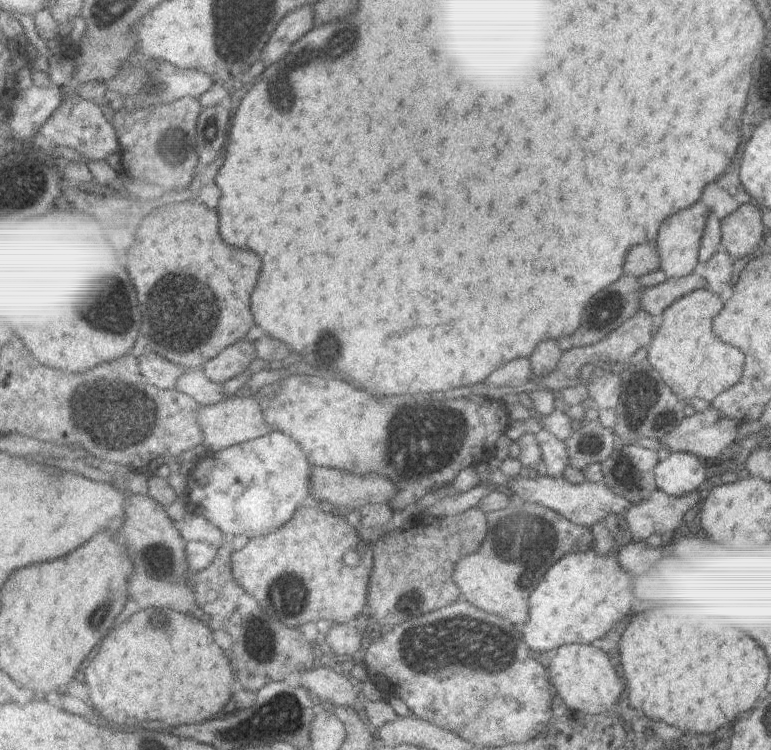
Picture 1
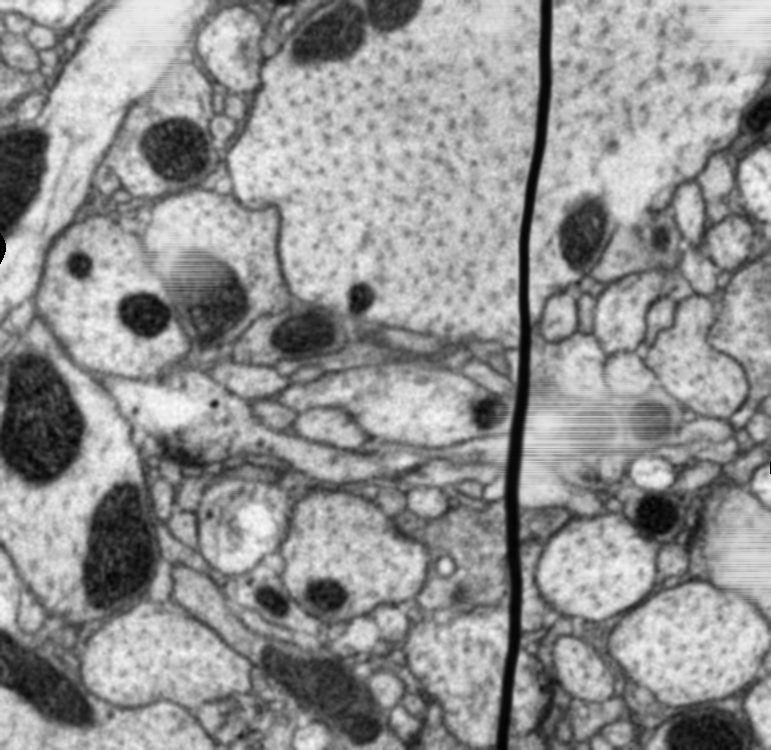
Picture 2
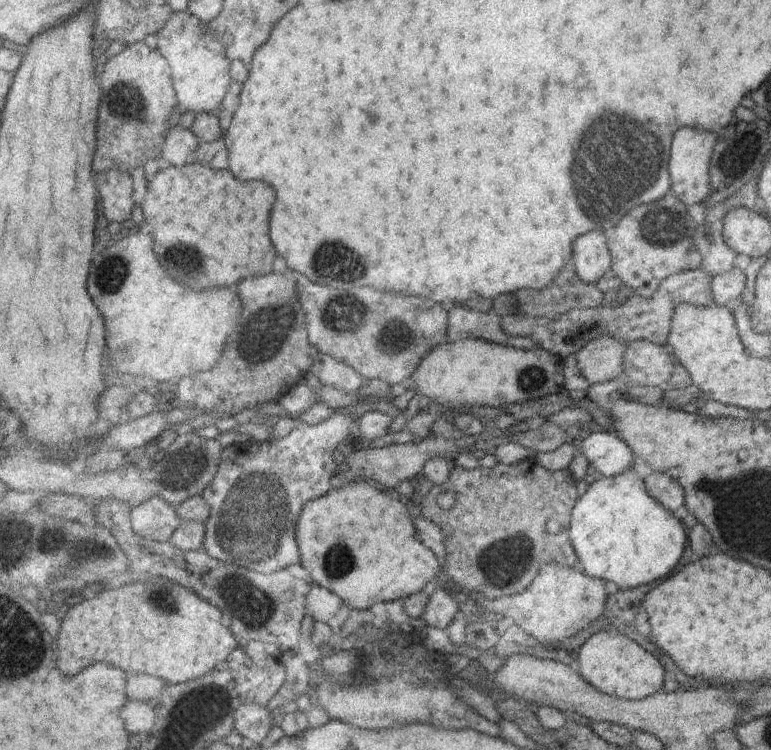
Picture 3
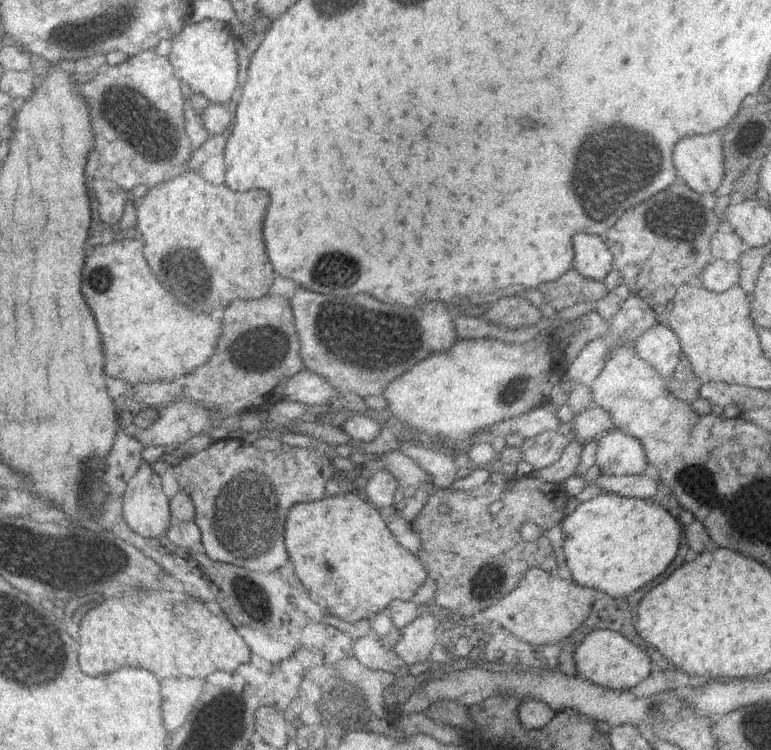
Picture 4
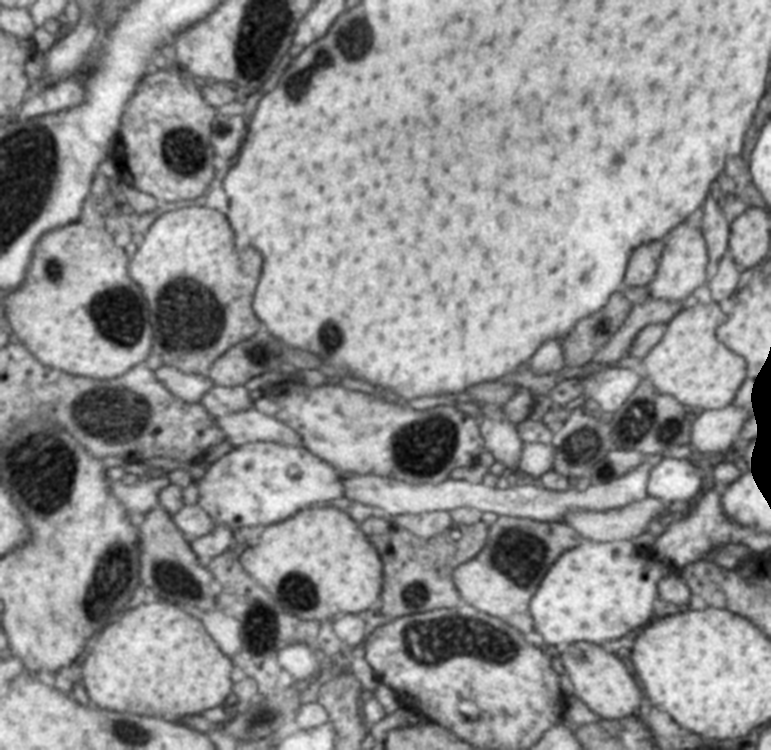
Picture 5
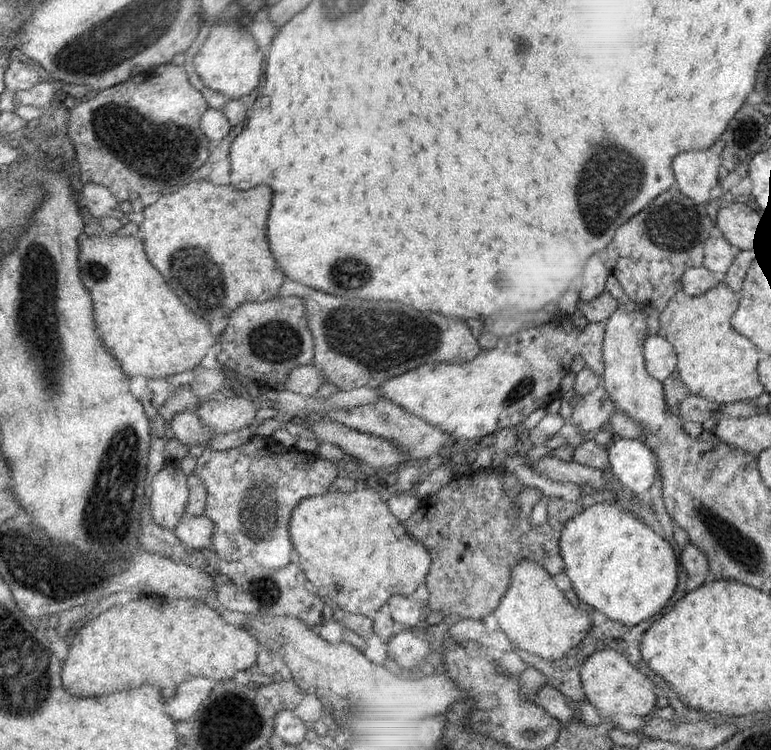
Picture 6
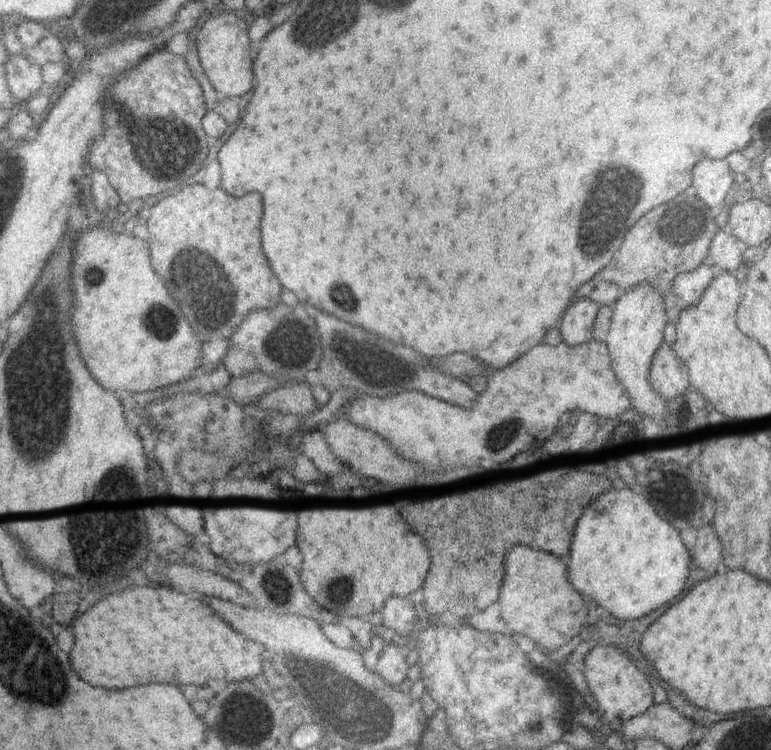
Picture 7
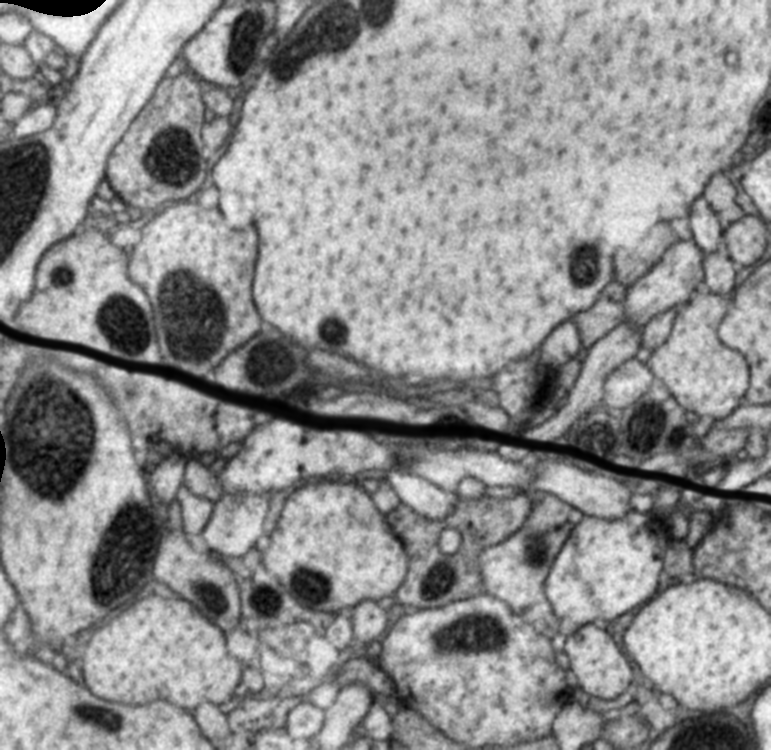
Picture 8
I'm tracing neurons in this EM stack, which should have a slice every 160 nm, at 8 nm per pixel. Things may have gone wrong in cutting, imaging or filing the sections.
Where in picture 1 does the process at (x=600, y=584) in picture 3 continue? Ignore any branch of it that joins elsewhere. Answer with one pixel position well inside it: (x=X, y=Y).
(x=524, y=543)

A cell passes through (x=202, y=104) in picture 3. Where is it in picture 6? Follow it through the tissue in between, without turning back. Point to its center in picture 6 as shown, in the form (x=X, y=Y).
(x=229, y=59)

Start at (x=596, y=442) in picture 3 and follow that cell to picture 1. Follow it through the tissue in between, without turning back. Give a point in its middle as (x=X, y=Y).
(x=676, y=475)

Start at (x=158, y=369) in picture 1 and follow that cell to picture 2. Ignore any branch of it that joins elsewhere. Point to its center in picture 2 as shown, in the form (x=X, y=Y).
(x=253, y=383)

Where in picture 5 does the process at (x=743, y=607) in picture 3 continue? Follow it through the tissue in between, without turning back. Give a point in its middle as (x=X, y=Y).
(x=716, y=676)

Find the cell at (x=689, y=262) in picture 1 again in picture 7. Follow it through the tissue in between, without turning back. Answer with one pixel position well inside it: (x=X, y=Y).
(x=637, y=330)

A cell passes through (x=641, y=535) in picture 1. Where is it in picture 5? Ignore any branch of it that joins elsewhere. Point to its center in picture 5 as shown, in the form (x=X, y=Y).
(x=612, y=526)

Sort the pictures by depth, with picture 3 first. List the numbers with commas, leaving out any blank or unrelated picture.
3, 4, 6, 7, 2, 8, 5, 1

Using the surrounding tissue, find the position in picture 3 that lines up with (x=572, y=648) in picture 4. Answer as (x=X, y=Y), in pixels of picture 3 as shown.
(x=579, y=651)

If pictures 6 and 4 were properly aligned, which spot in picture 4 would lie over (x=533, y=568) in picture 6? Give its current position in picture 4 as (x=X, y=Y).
(x=530, y=569)

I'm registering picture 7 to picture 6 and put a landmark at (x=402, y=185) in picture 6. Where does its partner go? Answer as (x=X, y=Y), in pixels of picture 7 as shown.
(x=392, y=196)

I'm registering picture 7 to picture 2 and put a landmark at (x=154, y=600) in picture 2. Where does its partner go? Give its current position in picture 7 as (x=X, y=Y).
(x=152, y=586)

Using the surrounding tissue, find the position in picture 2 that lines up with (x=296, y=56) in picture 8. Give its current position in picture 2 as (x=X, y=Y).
(x=303, y=64)

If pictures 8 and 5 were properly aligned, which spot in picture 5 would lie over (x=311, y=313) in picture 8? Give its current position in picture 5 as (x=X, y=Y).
(x=313, y=307)

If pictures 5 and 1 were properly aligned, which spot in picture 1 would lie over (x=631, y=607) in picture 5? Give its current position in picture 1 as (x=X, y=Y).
(x=623, y=601)

